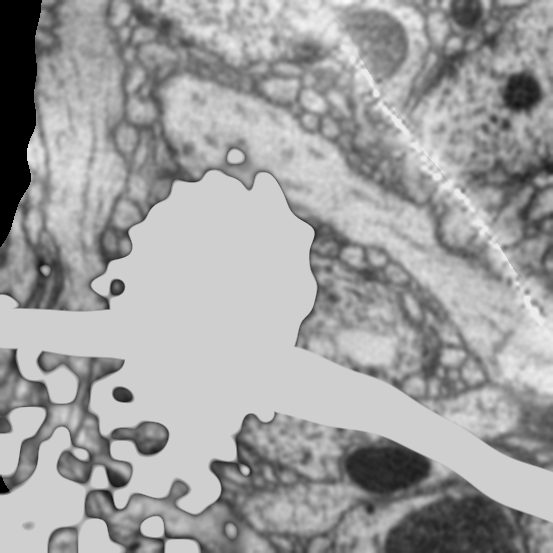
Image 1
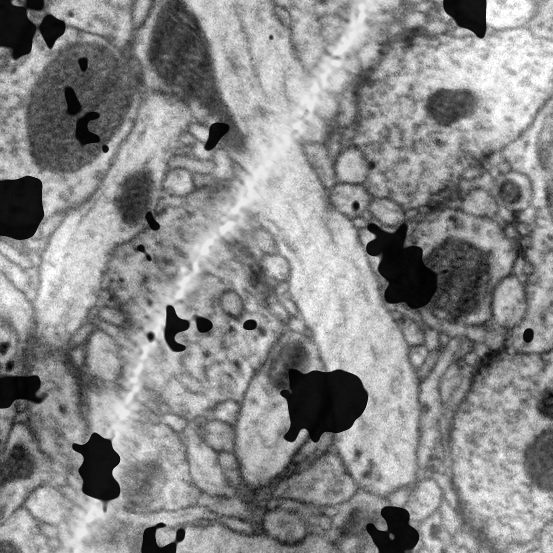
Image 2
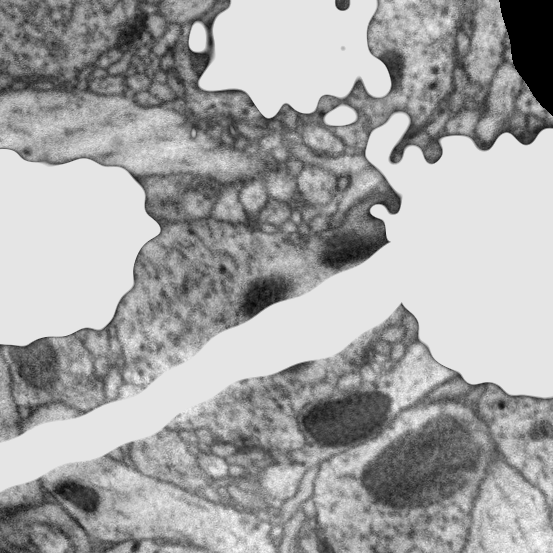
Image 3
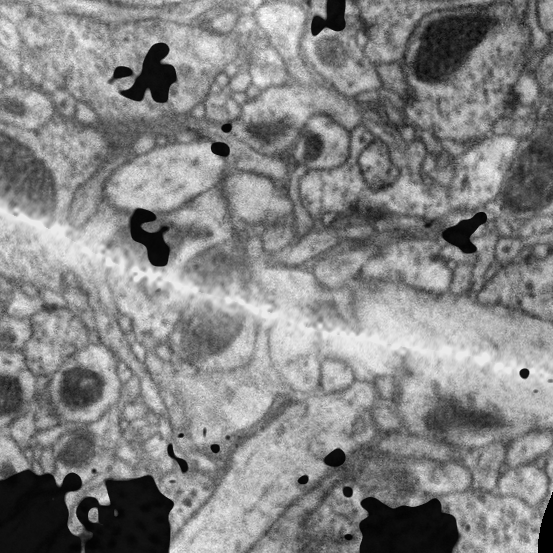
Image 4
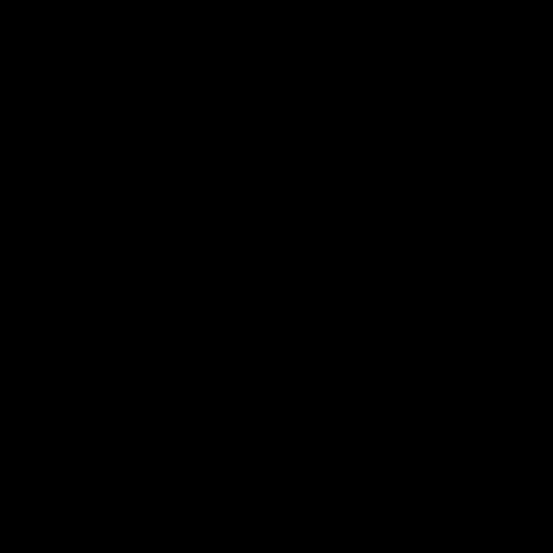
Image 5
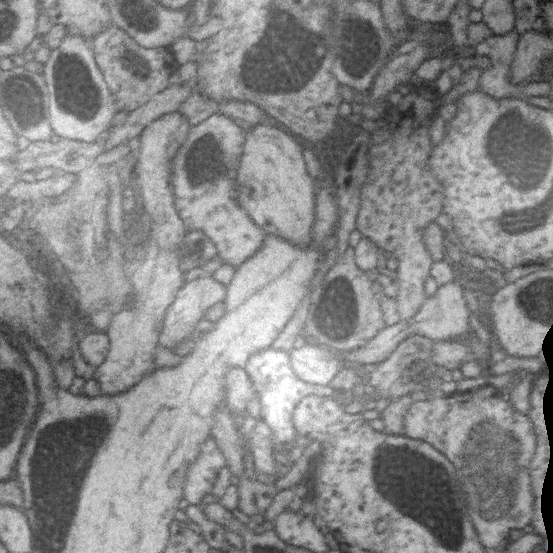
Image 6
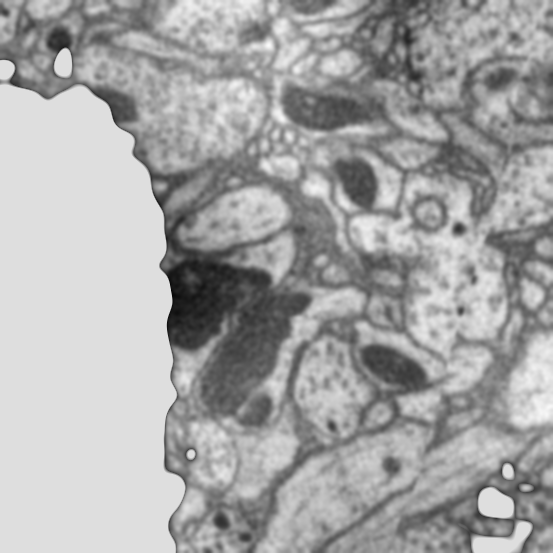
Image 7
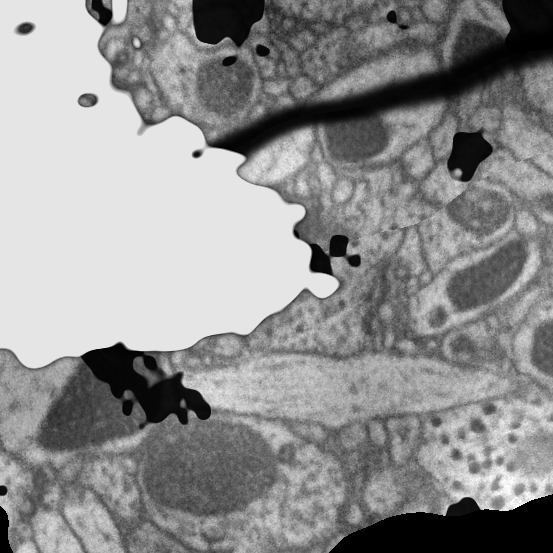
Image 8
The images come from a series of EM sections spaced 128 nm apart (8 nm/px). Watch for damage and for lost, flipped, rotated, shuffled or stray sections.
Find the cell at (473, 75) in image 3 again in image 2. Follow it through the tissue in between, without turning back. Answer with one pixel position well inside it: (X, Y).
(500, 5)

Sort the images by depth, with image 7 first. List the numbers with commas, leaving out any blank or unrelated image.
7, 4, 6, 8, 2, 1, 3

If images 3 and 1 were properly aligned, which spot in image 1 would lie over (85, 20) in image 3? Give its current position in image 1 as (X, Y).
(276, 16)

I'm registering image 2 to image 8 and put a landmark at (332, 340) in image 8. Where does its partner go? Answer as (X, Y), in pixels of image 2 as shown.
(131, 272)

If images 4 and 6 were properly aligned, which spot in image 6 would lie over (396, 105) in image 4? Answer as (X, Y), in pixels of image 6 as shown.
(363, 432)

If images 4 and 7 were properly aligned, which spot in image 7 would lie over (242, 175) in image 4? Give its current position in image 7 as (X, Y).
(296, 226)

